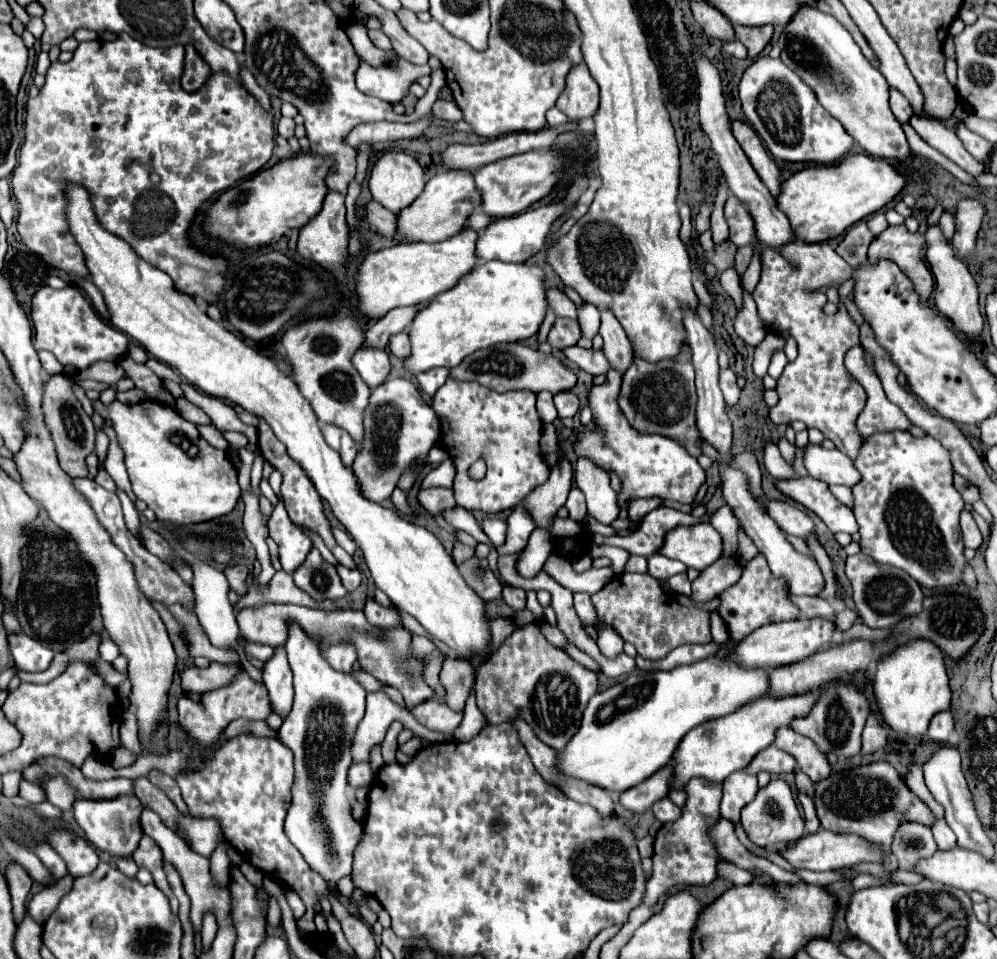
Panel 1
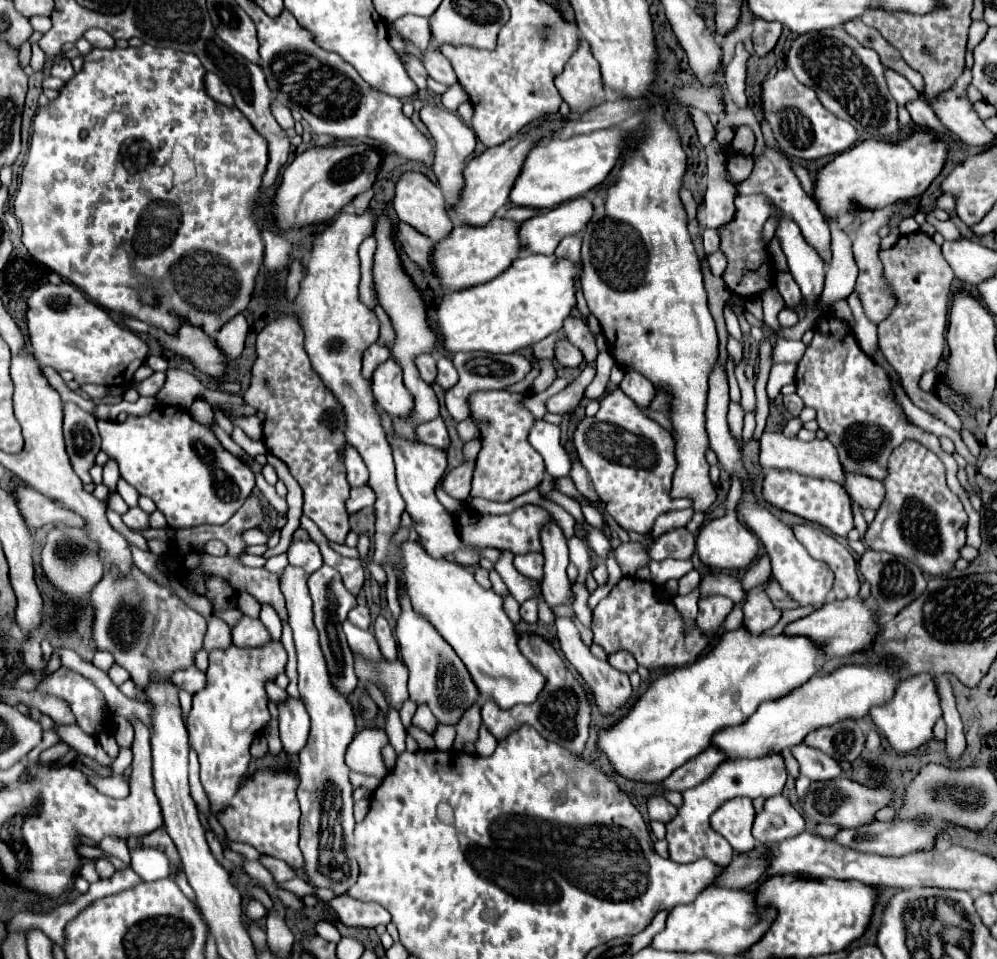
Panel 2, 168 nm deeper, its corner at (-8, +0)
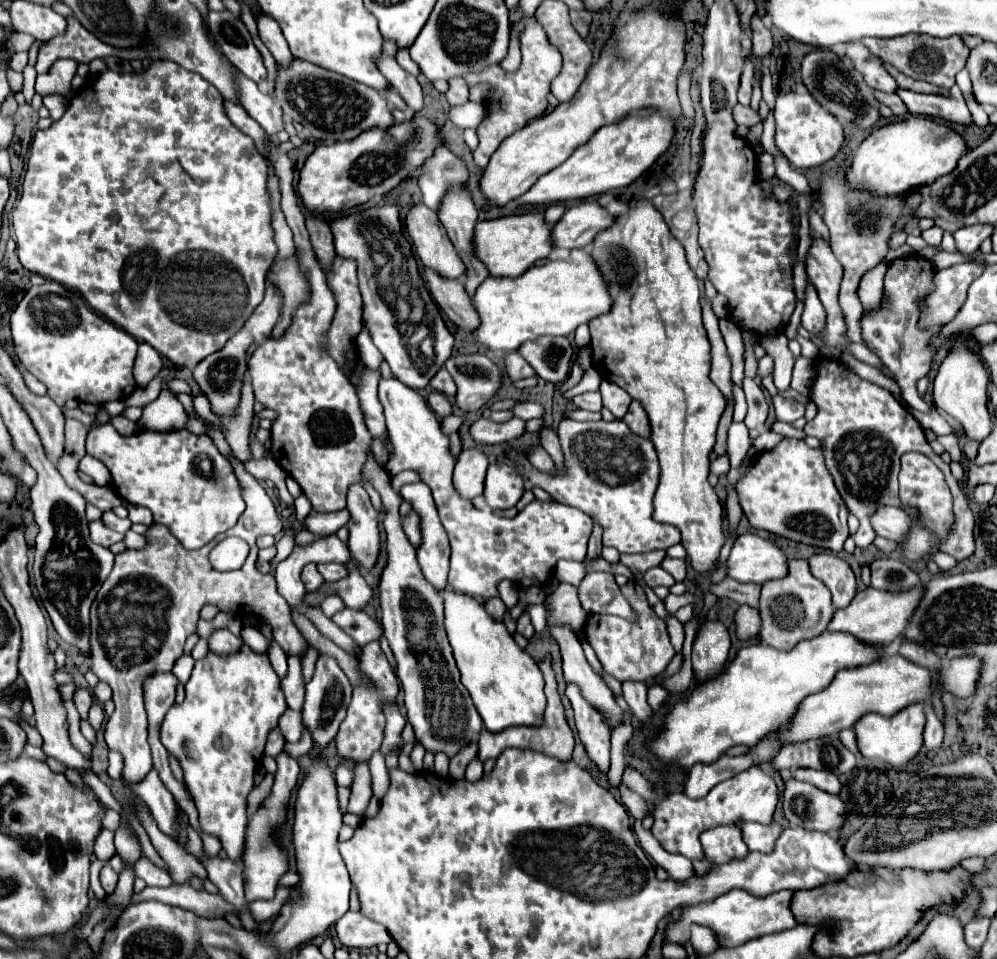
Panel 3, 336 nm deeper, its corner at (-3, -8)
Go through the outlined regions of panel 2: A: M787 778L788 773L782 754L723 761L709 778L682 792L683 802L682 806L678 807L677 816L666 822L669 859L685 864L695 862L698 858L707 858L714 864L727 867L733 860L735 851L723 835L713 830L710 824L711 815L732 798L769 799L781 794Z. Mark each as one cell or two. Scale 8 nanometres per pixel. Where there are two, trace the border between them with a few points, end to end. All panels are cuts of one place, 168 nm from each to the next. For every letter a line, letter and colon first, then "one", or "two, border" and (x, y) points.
A: one

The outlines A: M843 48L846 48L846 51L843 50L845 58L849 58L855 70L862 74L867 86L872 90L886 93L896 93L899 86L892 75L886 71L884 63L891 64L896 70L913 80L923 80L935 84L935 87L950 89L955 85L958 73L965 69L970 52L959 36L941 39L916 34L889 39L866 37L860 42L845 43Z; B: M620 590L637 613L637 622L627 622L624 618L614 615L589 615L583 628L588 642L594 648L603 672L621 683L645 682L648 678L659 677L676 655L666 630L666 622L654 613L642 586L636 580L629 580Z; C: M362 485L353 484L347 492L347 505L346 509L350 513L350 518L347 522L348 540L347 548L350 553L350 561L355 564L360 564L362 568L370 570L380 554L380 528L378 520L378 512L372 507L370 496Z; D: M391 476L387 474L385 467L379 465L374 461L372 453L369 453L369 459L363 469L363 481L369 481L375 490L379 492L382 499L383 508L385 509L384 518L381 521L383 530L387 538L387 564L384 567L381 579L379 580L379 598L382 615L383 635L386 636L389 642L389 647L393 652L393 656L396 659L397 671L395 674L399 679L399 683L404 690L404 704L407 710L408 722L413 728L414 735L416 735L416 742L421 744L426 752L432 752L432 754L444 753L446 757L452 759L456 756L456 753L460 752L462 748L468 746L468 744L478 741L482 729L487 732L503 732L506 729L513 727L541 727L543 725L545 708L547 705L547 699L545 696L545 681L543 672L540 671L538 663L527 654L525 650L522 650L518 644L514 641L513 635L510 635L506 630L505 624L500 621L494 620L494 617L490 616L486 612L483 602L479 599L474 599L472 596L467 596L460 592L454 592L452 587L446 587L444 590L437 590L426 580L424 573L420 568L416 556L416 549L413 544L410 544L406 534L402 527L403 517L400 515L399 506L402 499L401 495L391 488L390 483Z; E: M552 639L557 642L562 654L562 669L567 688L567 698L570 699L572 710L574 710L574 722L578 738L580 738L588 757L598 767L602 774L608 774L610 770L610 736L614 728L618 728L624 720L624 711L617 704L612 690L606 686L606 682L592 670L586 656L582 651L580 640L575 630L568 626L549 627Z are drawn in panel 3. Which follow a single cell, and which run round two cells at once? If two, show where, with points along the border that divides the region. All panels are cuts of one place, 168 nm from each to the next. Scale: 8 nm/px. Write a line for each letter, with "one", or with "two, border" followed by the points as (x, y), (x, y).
A: two, border (861, 40), (872, 52), (884, 62)
B: one
C: one
D: two, border (437, 590), (443, 599), (444, 631), (452, 648), (461, 683), (467, 689), (485, 728)
E: two, border (567, 684), (573, 683), (577, 687), (579, 693), (595, 709), (610, 731)

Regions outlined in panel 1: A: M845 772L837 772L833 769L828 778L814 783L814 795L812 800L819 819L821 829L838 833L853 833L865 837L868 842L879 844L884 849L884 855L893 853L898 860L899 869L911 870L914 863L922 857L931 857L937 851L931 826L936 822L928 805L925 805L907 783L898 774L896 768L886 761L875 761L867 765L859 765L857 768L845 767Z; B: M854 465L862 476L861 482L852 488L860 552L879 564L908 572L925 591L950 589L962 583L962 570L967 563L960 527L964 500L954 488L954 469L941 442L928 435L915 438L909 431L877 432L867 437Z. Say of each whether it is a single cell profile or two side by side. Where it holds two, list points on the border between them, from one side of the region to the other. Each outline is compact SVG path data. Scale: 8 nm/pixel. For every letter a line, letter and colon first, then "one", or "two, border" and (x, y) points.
A: two, border (930, 826), (920, 821), (904, 820), (894, 832), (890, 851)
B: one

